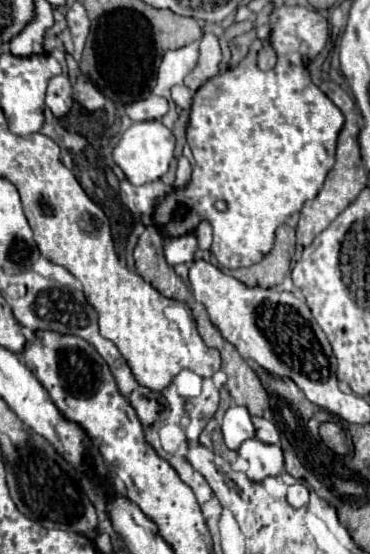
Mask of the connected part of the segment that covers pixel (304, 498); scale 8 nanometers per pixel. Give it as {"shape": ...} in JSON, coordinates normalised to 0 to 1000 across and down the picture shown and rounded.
{"shape":[[[795,872],[795,875],[784,875],[778,879],[778,908],[789,912],[789,915],[816,915],[816,912],[827,912],[832,908],[832,883],[827,883],[827,875],[816,875],[816,872]]]}

